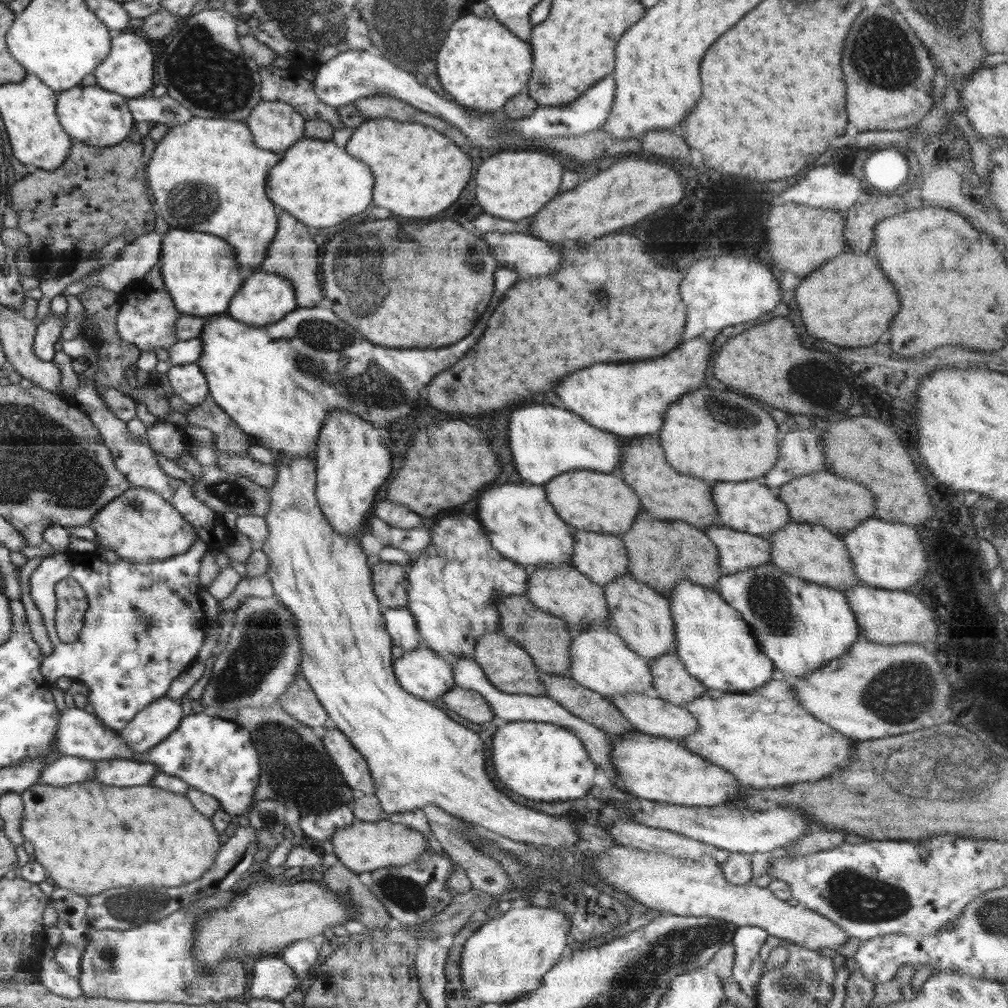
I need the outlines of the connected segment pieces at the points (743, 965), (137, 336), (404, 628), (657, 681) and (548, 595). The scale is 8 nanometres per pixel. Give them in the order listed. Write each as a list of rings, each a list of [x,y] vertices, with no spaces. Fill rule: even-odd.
[[[740,926],[736,928],[733,939],[735,961],[732,969],[732,979],[738,982],[746,996],[756,998],[759,980],[768,969],[759,952],[768,933],[757,926]]]
[[[135,283],[120,296],[120,312],[115,320],[120,341],[136,345],[140,351],[154,351],[155,348],[168,350],[176,344],[174,327],[181,314],[174,307],[174,302],[166,289],[152,289],[144,283]]]
[[[405,607],[384,608],[383,617],[386,630],[391,636],[394,646],[400,646],[404,651],[416,650],[419,632],[413,614]]]
[[[675,652],[663,654],[649,662],[653,680],[652,694],[665,701],[684,707],[707,691],[702,682],[686,670]]]
[[[570,563],[529,570],[526,596],[542,610],[567,620],[570,629],[588,627],[596,620],[604,622],[611,618],[604,588]]]

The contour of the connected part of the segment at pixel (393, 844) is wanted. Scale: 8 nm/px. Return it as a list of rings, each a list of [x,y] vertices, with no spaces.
[[[388,818],[378,823],[356,821],[354,825],[336,831],[330,842],[334,845],[333,851],[340,866],[348,867],[363,877],[370,871],[384,866],[402,866],[416,862],[430,849],[421,828],[412,821],[405,825],[393,824]]]

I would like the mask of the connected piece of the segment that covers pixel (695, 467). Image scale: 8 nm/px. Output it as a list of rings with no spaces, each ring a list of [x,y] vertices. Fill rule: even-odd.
[[[696,390],[692,394],[686,394],[681,396],[676,403],[672,403],[668,407],[668,411],[665,413],[665,417],[662,423],[662,428],[659,430],[658,435],[661,440],[661,445],[665,454],[667,463],[677,470],[680,474],[689,474],[696,478],[701,478],[706,481],[710,486],[716,482],[742,482],[746,480],[754,480],[755,478],[761,480],[765,474],[768,474],[779,459],[780,444],[778,444],[778,424],[758,406],[754,406],[752,402],[748,402],[744,396],[738,396],[734,392],[720,392],[720,390]]]

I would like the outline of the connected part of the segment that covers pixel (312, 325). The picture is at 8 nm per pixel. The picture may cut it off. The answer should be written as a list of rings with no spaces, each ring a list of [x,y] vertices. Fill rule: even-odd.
[[[497,266],[495,272],[496,290],[492,302],[476,328],[460,342],[440,350],[396,350],[374,346],[360,334],[356,336],[355,328],[338,318],[326,304],[320,304],[313,308],[296,308],[282,320],[268,326],[248,326],[234,320],[228,312],[212,315],[199,336],[203,354],[196,364],[207,380],[209,396],[245,433],[257,439],[262,446],[283,452],[291,458],[313,458],[326,413],[340,409],[358,414],[362,420],[376,426],[390,426],[394,420],[408,416],[414,408],[418,408],[420,390],[428,386],[439,372],[456,364],[478,342],[478,336],[484,334],[494,308],[518,282],[518,274],[510,268]]]

